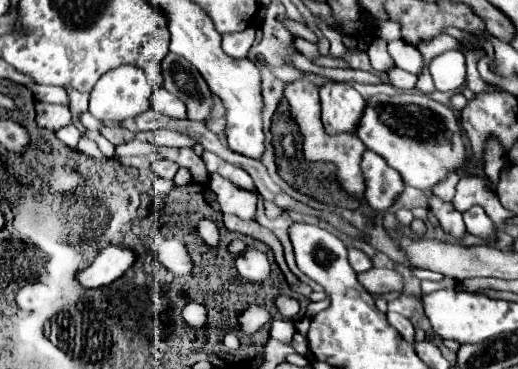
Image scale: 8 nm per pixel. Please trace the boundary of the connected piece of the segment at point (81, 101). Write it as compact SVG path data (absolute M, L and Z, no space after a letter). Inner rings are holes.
M68 90L68 94L70 94L70 108L72 108L74 124L78 126L80 132L86 132L86 128L78 122L78 116L88 110L88 96L86 96L86 94L80 94L80 92L76 92L76 90Z

